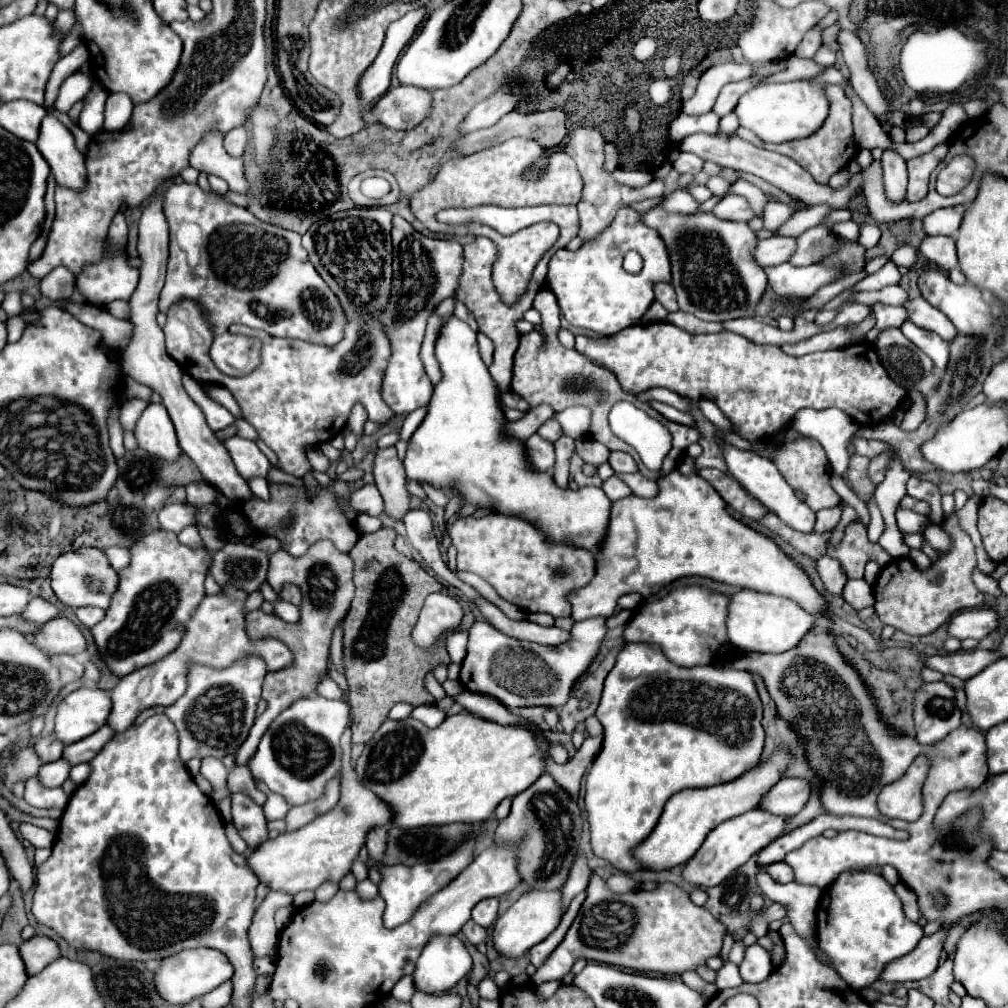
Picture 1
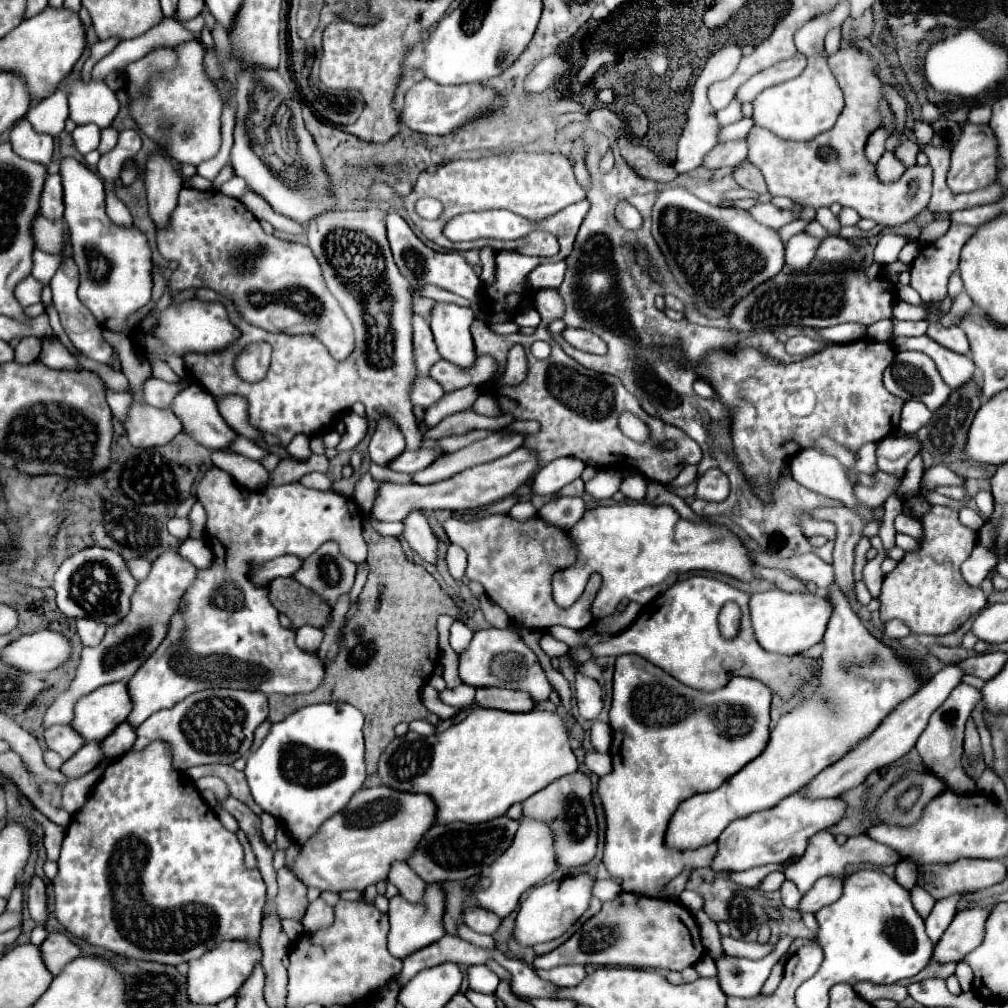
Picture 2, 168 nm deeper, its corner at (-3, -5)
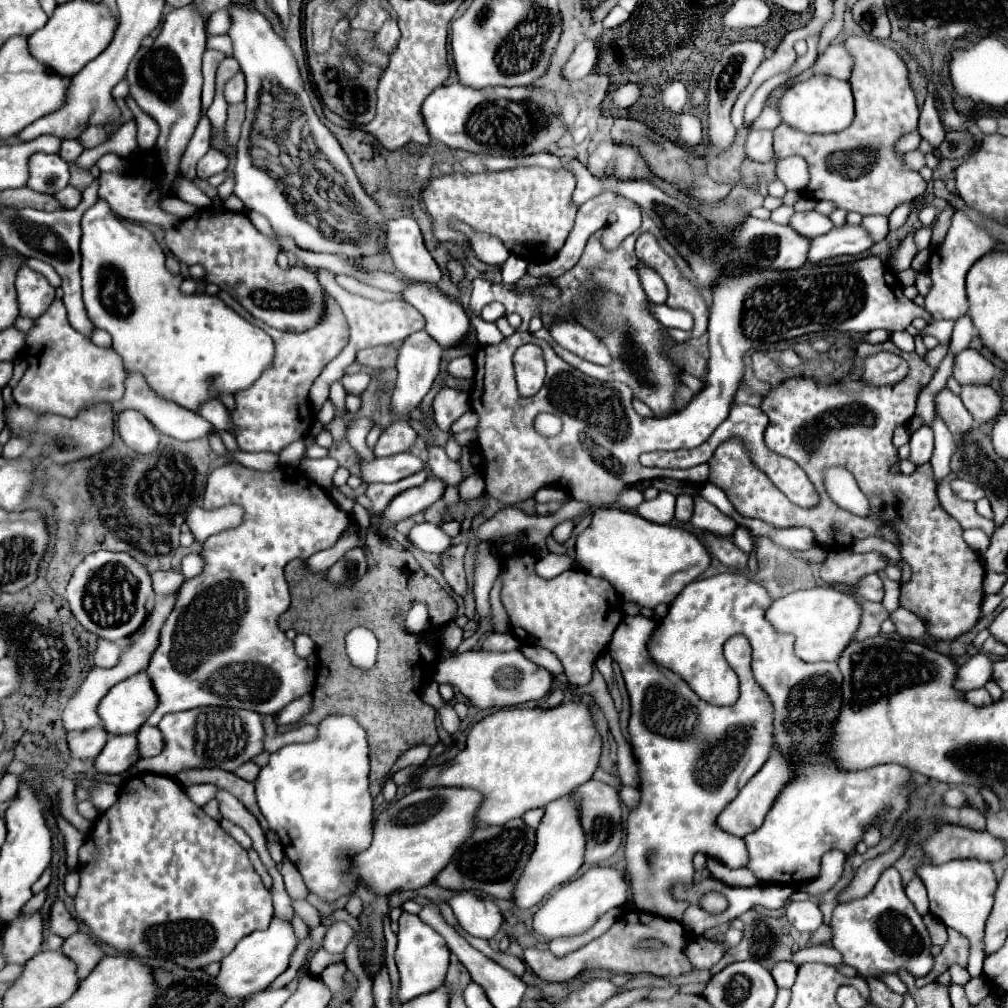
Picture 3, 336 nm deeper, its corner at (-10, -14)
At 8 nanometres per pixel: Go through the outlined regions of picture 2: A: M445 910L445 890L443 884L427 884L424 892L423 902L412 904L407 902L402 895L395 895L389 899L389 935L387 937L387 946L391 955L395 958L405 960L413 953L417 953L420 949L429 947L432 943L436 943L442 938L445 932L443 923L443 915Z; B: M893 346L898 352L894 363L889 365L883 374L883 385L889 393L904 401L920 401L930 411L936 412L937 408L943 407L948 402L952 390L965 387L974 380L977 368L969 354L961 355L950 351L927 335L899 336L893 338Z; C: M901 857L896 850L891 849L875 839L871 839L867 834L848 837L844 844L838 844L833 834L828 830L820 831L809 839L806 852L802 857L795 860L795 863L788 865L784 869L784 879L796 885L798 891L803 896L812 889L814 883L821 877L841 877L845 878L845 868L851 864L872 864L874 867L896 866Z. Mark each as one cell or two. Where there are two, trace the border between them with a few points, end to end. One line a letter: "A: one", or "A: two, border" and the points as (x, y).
A: one
B: two, border (898, 351), (918, 350), (923, 352), (933, 362), (941, 378), (953, 389)
C: one

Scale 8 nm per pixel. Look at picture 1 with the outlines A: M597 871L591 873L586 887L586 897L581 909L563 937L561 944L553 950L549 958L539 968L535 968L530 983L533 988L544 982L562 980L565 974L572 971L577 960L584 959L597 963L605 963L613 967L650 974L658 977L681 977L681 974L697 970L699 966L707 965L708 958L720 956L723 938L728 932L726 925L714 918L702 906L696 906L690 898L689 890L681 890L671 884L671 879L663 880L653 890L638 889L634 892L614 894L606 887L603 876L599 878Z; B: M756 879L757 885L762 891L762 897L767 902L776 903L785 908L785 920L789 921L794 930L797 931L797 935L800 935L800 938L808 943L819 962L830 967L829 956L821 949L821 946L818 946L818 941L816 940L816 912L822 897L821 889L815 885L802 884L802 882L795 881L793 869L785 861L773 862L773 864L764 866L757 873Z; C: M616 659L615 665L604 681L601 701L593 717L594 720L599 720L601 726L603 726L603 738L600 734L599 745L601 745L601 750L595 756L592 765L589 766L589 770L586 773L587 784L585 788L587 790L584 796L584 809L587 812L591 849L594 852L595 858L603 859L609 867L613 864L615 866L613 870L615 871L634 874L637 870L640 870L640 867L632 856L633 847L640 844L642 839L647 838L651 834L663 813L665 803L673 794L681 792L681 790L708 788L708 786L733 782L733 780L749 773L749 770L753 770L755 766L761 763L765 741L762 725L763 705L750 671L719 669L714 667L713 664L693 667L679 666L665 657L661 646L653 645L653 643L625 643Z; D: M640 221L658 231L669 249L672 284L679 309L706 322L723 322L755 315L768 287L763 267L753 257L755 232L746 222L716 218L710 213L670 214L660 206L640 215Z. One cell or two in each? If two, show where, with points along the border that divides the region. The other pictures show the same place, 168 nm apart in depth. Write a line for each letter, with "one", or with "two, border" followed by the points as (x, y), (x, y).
A: one
B: two, border (764, 868), (777, 881), (788, 882), (793, 878)
C: one
D: one

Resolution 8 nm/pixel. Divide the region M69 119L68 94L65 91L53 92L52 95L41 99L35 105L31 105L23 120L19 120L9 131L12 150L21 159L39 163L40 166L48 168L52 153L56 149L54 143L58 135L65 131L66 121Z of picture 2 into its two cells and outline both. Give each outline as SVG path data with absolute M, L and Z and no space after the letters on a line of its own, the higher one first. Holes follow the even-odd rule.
M65 91L53 92L37 104L31 105L25 119L36 133L58 139L58 135L65 131L65 124L69 119L68 94Z
M25 118L19 120L9 131L12 150L21 159L39 163L40 166L48 168L52 153L56 149L55 139L51 135L36 133L30 122Z

